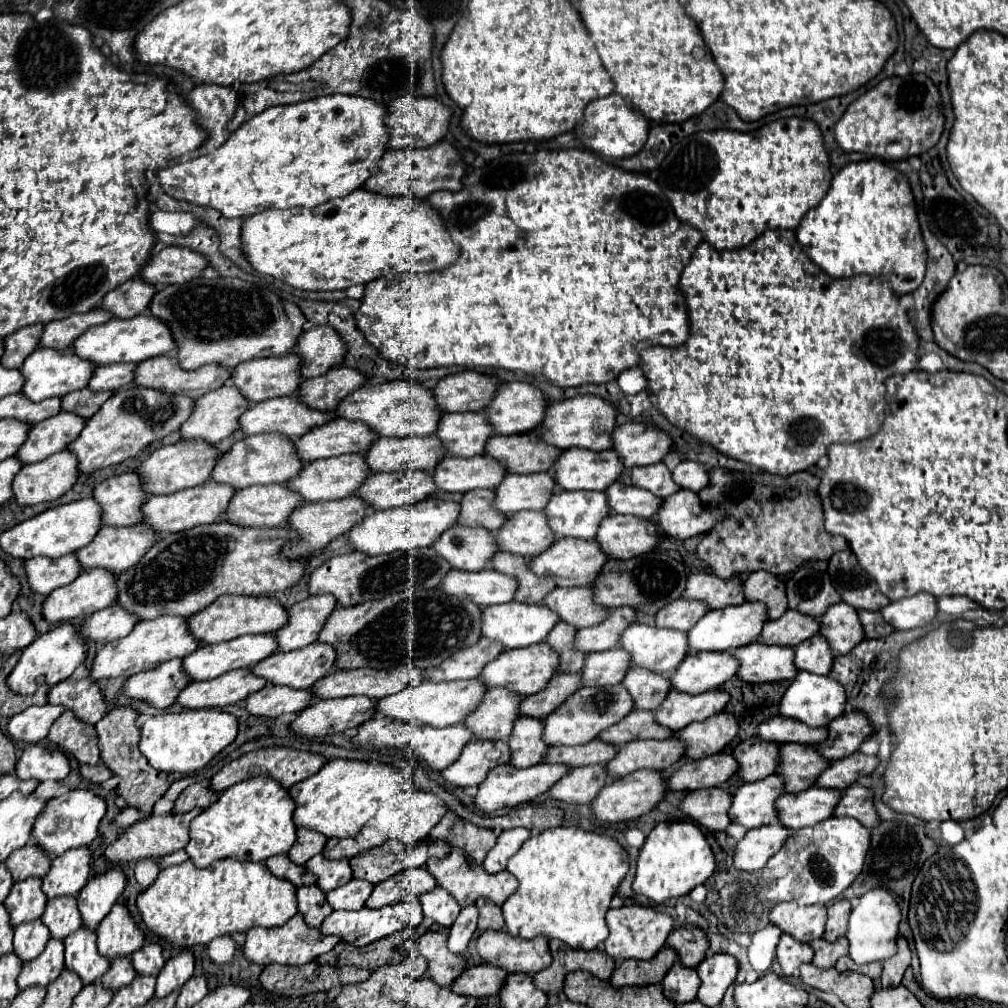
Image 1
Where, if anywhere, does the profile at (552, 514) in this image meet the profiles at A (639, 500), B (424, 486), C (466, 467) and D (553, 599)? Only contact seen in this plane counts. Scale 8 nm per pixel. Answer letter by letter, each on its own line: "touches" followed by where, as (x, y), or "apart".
A: touches (605, 503)
B: apart
C: apart
D: apart

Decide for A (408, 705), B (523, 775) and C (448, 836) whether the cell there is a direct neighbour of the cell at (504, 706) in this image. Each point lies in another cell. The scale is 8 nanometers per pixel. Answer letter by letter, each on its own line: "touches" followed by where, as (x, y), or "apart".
A: touches (474, 705)
B: apart
C: apart

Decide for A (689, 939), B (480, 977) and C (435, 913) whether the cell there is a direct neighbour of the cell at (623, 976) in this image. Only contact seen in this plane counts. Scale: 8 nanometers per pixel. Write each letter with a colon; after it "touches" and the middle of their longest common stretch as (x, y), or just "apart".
A: touches (674, 950)
B: apart
C: apart

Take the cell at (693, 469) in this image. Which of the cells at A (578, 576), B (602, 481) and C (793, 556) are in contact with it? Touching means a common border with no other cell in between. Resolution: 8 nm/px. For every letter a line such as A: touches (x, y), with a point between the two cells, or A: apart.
A: apart
B: apart
C: touches (708, 480)

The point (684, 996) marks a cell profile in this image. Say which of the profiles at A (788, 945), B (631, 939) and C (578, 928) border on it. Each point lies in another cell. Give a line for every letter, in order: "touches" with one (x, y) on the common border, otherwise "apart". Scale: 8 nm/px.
A: apart
B: apart
C: apart

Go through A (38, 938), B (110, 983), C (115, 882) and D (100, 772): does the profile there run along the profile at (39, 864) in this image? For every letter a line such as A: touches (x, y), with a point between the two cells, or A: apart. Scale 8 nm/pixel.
A: apart
B: apart
C: apart
D: apart

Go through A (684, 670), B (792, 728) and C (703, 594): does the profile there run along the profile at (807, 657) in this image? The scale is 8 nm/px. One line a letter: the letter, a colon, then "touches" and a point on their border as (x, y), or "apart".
A: apart
B: apart
C: apart

